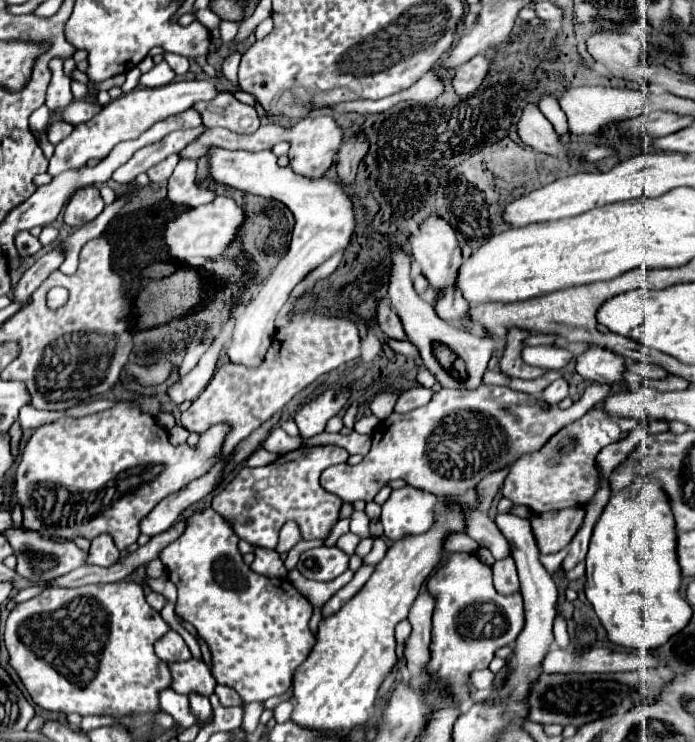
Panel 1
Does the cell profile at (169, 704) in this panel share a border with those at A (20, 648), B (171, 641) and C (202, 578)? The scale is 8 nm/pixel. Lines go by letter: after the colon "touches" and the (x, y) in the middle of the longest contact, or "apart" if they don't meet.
A: touches (158, 697)
B: apart
C: apart

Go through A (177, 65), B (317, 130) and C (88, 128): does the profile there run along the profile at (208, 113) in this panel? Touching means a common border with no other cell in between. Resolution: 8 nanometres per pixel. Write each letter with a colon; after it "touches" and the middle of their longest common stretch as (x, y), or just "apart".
A: apart
B: touches (230, 130)
C: touches (206, 100)

